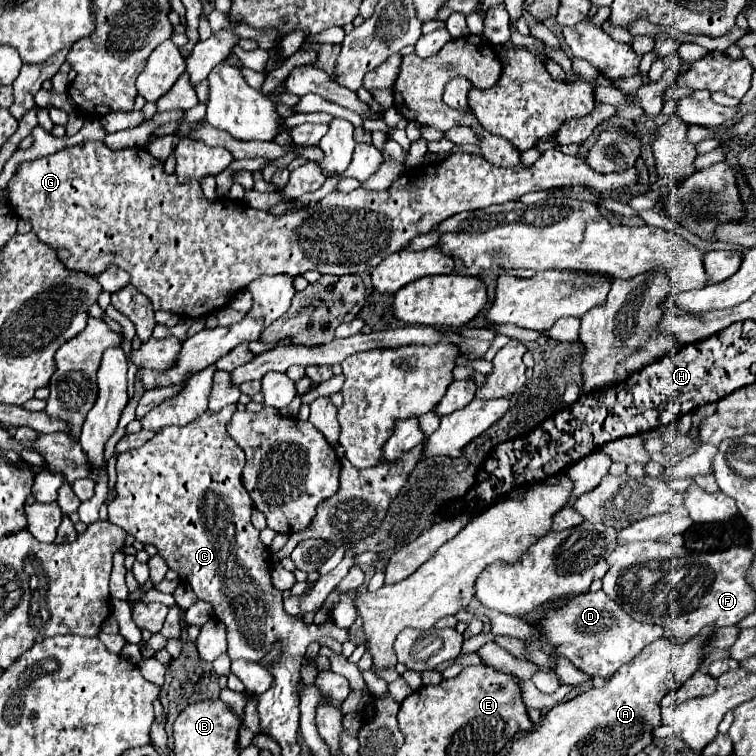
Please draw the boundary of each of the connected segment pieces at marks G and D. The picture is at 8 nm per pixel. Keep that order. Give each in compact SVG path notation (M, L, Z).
M86 141L66 147L54 155L22 163L8 183L8 205L22 221L32 225L38 239L50 245L68 269L86 271L92 277L98 277L98 273L108 265L118 265L130 273L130 283L150 297L154 311L162 309L184 317L206 317L216 309L226 307L238 291L248 287L248 283L260 275L302 275L310 269L318 273L346 275L374 269L388 255L408 245L412 237L428 233L436 223L462 211L516 201L526 193L564 185L592 187L606 195L608 191L632 187L636 181L636 167L620 173L598 173L588 167L582 157L564 155L560 145L542 153L530 169L494 167L480 155L448 155L444 161L426 163L418 171L402 173L384 191L332 191L316 205L278 217L268 211L256 211L244 201L234 203L234 199L206 199L200 189L200 181L190 179L186 183L178 183L176 173L166 173L164 163L152 157L144 147L114 151L100 141Z
M604 591L584 593L568 599L562 607L550 609L540 621L540 631L544 639L554 643L560 653L564 653L576 669L590 671L592 677L612 677L624 663L634 659L646 645L664 635L664 627L652 623L638 623L630 619L626 611L618 607Z

